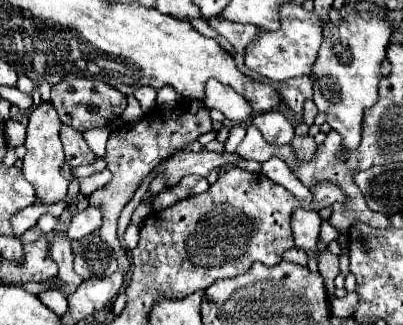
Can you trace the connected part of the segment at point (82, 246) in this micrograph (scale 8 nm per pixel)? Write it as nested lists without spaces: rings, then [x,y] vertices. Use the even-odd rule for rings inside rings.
[[[86,235],[84,239],[72,241],[74,271],[86,281],[92,277],[110,277],[118,271],[114,249],[108,247],[98,235]]]

